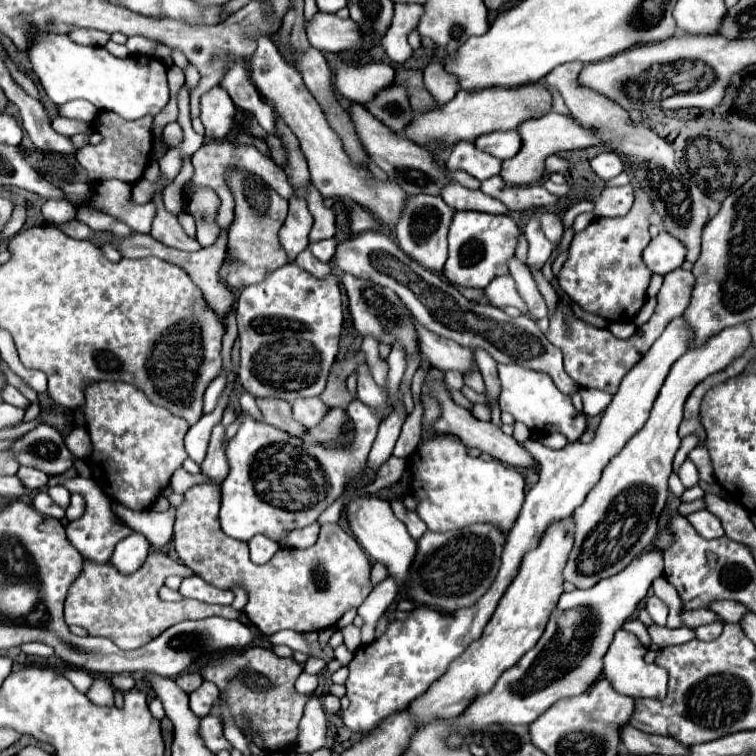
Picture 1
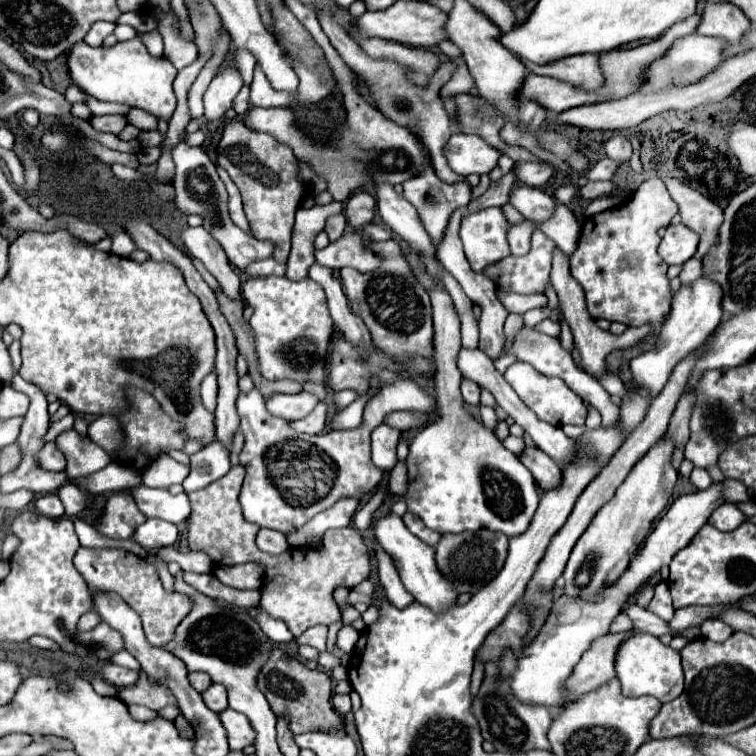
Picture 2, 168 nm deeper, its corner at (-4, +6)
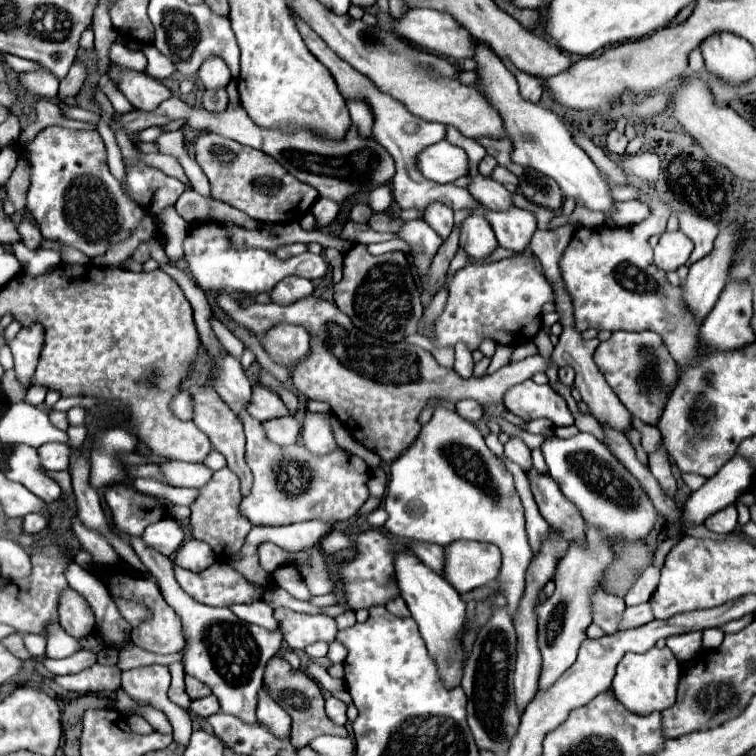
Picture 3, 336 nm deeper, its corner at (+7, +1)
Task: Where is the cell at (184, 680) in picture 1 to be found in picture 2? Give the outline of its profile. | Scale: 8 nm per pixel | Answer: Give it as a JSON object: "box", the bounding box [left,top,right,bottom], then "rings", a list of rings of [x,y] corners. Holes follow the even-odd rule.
{"box":[189,673,211,693],"rings":[[[189,673],[189,681],[199,693],[203,693],[211,685],[211,677],[207,673]]]}

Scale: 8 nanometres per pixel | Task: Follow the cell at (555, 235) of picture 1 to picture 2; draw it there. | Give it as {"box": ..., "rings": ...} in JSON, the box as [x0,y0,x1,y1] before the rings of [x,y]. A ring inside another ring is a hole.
{"box":[509,187,555,225],"rings":[[[513,187],[509,193],[509,203],[525,217],[541,225],[545,219],[551,217],[555,209],[555,199],[537,187]]]}

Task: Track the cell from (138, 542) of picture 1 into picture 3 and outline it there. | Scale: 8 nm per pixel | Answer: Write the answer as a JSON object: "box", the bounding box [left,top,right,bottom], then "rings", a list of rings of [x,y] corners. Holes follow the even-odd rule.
{"box":[142,520,184,556],"rings":[[[160,520],[160,522],[154,522],[150,524],[144,534],[142,534],[142,540],[154,548],[156,552],[160,552],[162,556],[170,556],[184,540],[184,532],[180,528],[180,524],[176,520]]]}

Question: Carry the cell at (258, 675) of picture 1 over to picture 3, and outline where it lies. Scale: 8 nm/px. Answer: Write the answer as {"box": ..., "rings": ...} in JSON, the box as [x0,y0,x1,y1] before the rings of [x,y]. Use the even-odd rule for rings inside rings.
{"box":[264,656,348,748],"rings":[[[272,656],[266,664],[264,670],[264,688],[270,694],[270,698],[274,702],[278,702],[292,718],[292,734],[290,734],[290,742],[294,748],[302,748],[306,746],[312,738],[322,736],[322,734],[332,734],[332,736],[348,736],[344,726],[334,724],[326,712],[324,712],[324,696],[322,690],[318,686],[318,682],[314,682],[310,676],[306,676],[302,670],[292,670],[290,664],[280,658],[280,656]]]}

